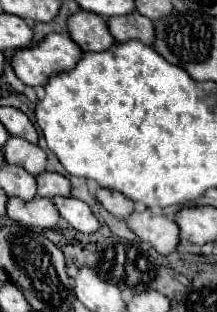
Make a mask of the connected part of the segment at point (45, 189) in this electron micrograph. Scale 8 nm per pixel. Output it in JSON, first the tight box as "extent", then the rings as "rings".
{"extent":[37,171,71,199],"rings":[[[45,171],[37,177],[37,193],[39,193],[39,197],[47,197],[47,199],[53,199],[57,195],[71,197],[71,183],[67,177],[63,177],[59,173]]]}

